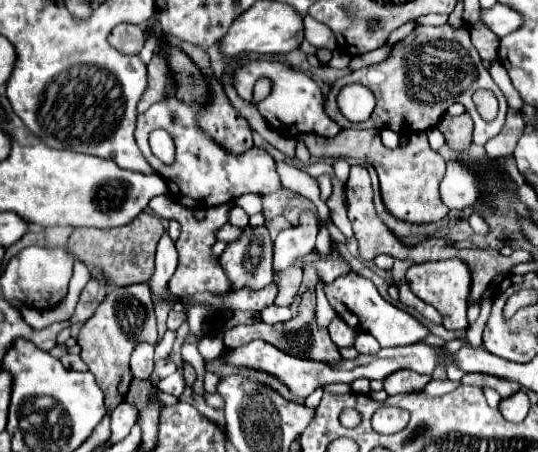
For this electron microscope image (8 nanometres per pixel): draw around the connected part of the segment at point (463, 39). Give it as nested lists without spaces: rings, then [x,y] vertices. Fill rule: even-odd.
[[[448,24],[444,26],[416,26],[404,40],[394,44],[390,56],[378,64],[366,66],[362,70],[350,72],[346,78],[336,80],[330,86],[330,92],[324,102],[326,114],[338,122],[340,128],[354,128],[354,130],[394,130],[394,132],[406,132],[408,136],[414,132],[426,132],[428,128],[434,128],[446,108],[454,102],[463,104],[466,112],[472,116],[474,123],[473,142],[484,146],[488,140],[496,136],[502,130],[506,119],[506,98],[488,74],[488,70],[482,66],[482,60],[478,56],[478,50],[470,42],[468,28],[454,30]],[[350,82],[360,82],[372,90],[376,96],[376,108],[370,116],[370,120],[354,124],[346,120],[336,110],[336,94],[342,86]],[[480,88],[492,90],[499,104],[498,116],[492,122],[484,122],[472,102],[472,94]]]

